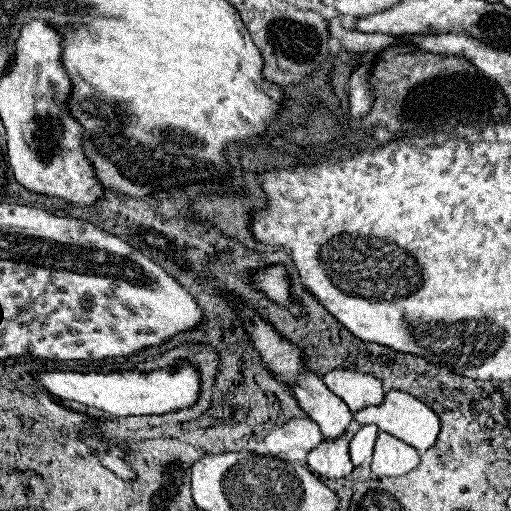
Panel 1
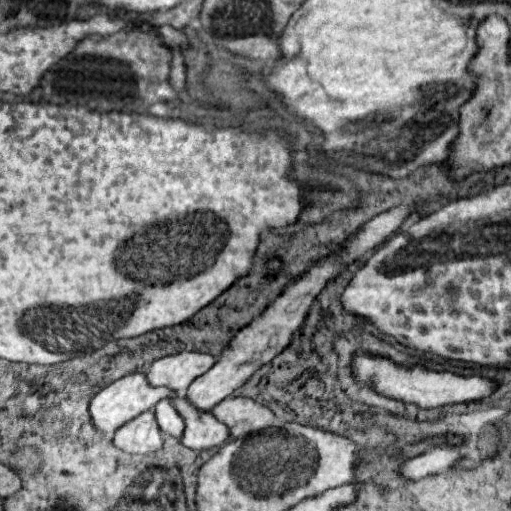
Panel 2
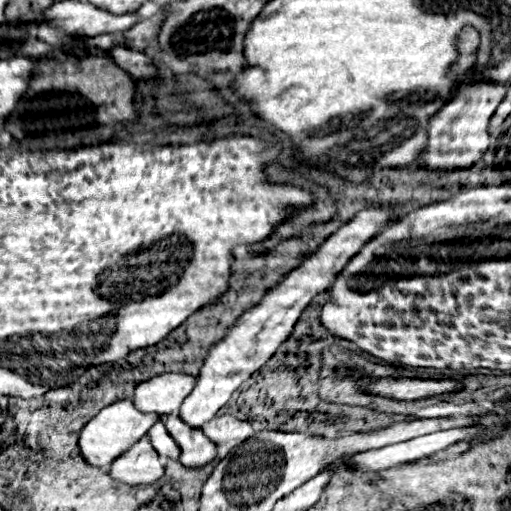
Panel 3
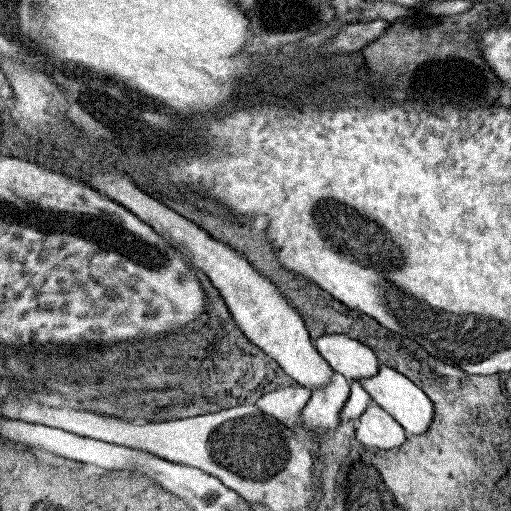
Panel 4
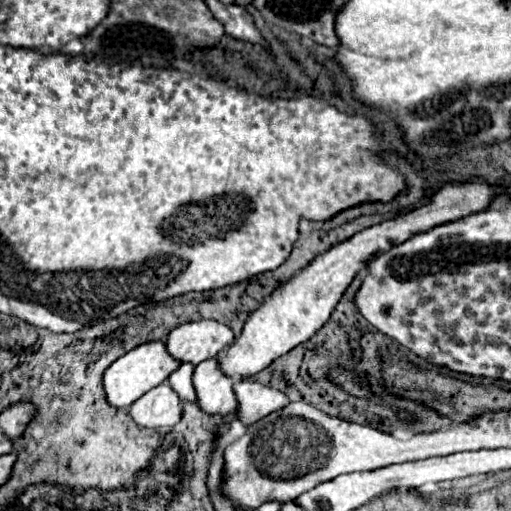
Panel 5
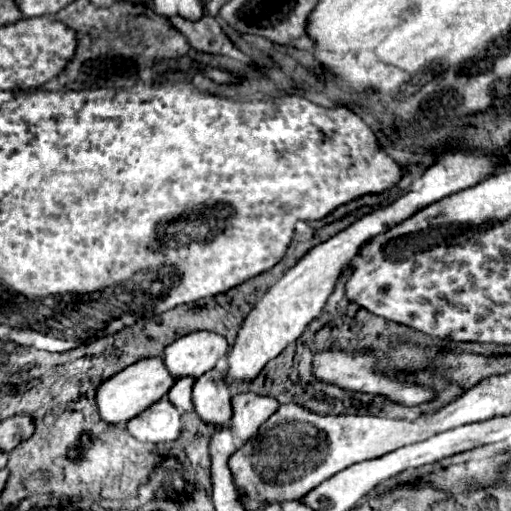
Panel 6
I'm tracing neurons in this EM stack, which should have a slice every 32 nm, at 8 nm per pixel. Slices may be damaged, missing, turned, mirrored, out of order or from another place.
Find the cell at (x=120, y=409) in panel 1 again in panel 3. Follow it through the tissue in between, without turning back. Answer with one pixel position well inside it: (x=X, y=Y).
(x=406, y=389)

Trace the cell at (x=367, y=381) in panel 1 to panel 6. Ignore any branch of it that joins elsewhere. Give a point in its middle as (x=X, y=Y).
(x=195, y=354)

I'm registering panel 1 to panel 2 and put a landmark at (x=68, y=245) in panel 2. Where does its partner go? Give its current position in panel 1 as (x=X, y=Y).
(x=463, y=259)

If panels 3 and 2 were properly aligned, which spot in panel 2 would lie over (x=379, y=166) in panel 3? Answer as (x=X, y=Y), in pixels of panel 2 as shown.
(x=419, y=158)

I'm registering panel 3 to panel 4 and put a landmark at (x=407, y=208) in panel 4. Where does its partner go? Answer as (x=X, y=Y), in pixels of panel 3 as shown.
(x=98, y=242)

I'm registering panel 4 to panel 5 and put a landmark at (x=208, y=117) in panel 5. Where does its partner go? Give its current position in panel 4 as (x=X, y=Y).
(x=369, y=137)

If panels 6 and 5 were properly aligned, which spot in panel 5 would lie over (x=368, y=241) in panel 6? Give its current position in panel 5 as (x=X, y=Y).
(x=371, y=255)

